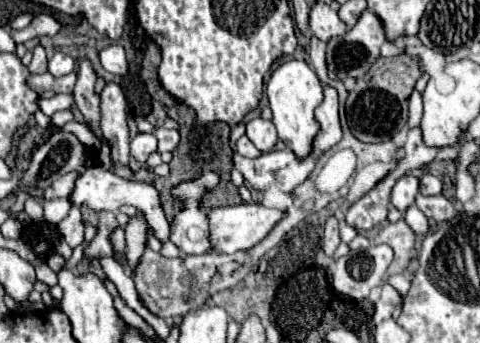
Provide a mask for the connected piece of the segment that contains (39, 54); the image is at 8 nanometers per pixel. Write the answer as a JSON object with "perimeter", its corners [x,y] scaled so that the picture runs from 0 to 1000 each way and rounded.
{"perimeter":[[[77,134],[69,146],[69,175],[60,187],[60,210],[65,216],[90,216],[90,210],[98,210],[98,157],[94,157],[90,134]]]}

